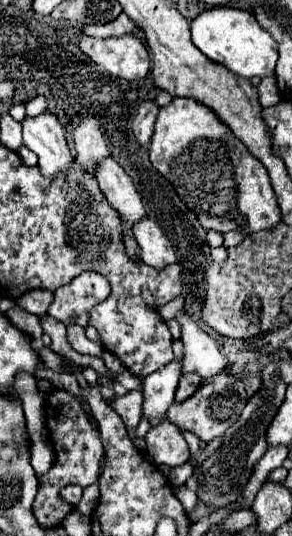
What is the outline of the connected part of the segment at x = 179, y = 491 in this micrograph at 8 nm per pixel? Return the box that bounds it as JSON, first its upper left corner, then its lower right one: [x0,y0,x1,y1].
[173,487,197,507]

